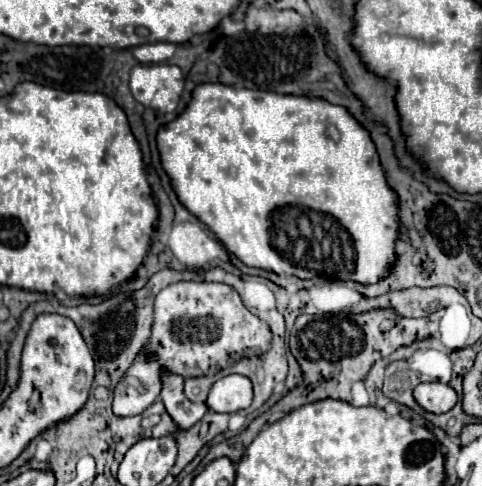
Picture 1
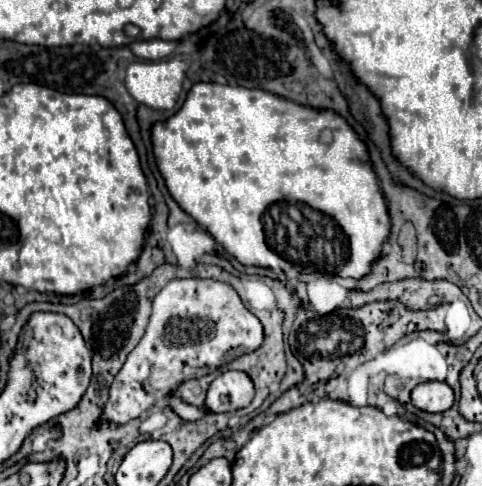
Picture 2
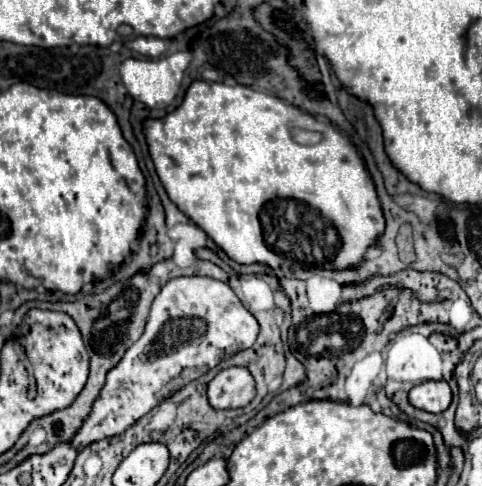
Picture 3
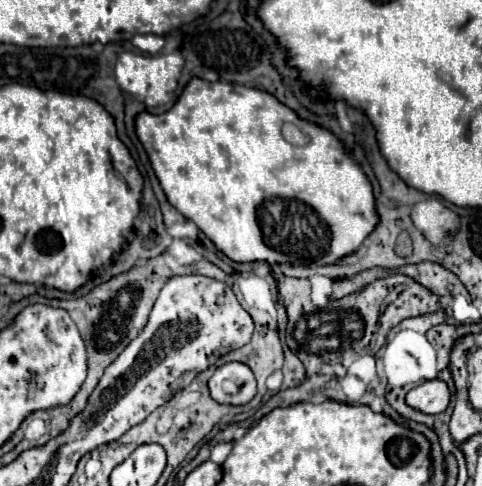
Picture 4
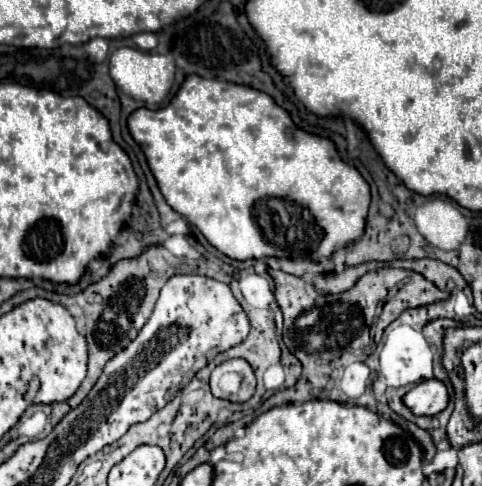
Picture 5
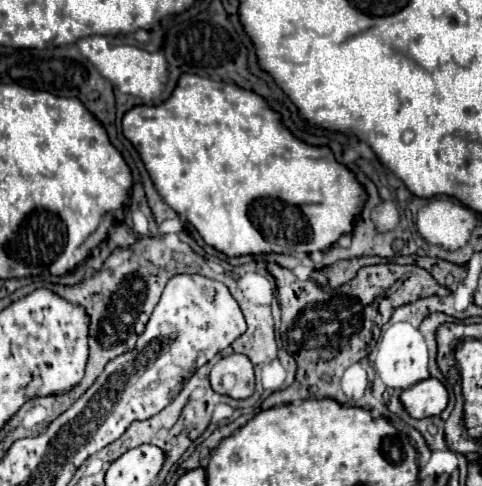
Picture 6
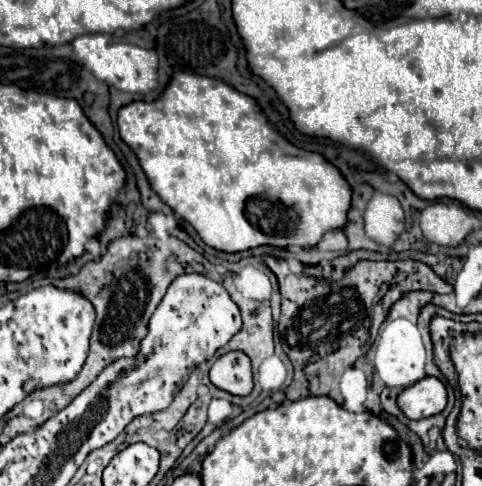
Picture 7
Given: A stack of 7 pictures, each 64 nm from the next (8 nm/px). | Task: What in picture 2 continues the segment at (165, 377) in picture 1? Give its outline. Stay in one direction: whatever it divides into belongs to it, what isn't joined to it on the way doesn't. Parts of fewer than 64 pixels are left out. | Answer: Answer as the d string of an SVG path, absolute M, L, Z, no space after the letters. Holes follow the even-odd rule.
M174 392L168 396L168 404L170 404L170 408L174 408L176 414L178 414L182 420L186 420L186 422L196 422L196 420L200 420L200 418L206 414L204 408L196 408L196 406L184 402L184 400L182 400L180 396L176 396Z

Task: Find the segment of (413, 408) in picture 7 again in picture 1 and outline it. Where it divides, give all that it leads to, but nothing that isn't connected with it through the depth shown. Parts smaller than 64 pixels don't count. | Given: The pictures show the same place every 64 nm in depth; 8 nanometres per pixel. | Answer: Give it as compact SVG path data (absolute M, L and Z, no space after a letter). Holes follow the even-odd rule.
M424 382L414 388L414 398L416 402L432 414L444 414L454 408L458 402L458 394L450 384L442 382Z

